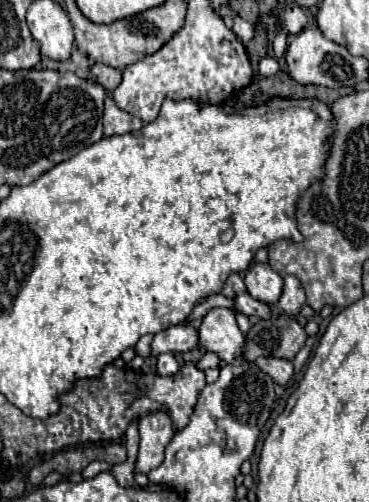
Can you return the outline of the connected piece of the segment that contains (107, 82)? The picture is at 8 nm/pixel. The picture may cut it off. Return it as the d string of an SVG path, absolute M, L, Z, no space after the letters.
M94 64L92 70L90 70L88 80L100 84L100 86L106 88L108 92L112 92L112 90L120 84L122 74L120 74L120 70L110 68L110 66L106 66L106 64Z

